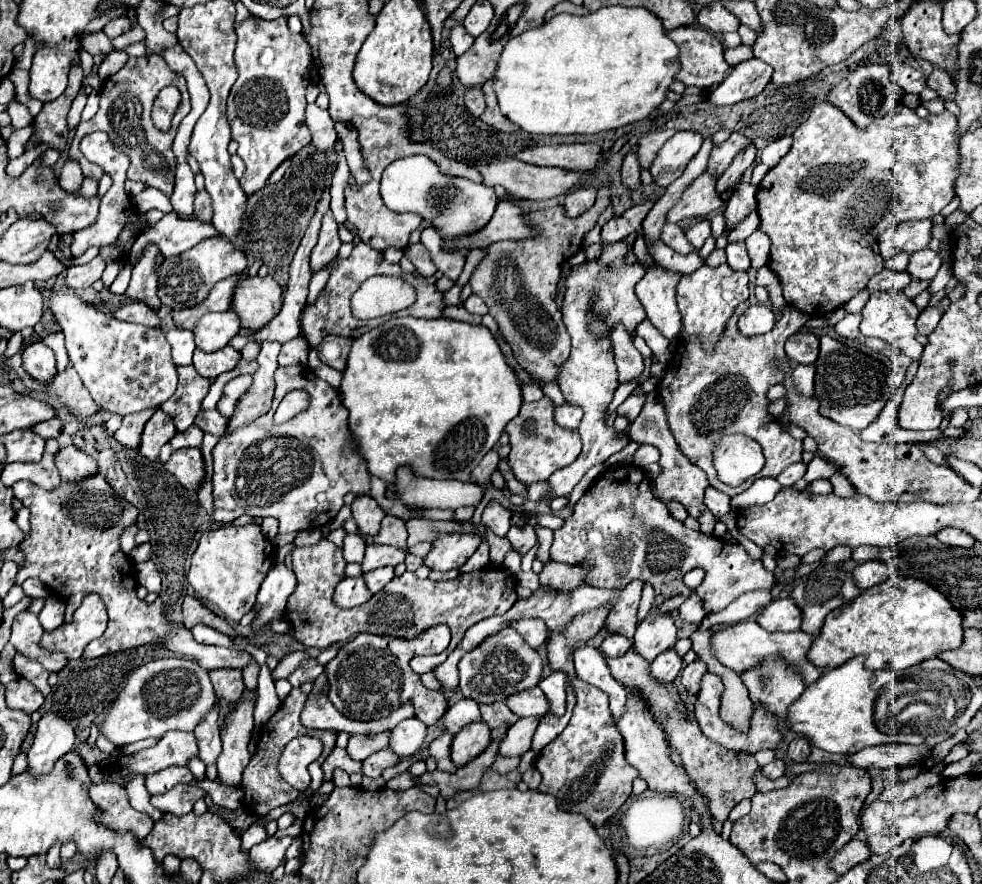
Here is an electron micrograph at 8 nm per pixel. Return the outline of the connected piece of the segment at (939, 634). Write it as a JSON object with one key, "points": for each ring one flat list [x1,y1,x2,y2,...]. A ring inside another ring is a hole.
{"points":[[893,575,881,585,863,591,857,599,843,605,841,611,831,611,825,617,823,629,813,639,809,663,821,669,843,665,853,655,865,657,869,669,909,669,939,651,957,649,963,643,961,615,949,601,925,581]]}

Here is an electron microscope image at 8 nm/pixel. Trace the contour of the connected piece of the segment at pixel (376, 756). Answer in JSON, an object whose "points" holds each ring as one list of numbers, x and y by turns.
{"points":[[381,749,381,751,369,755,369,759,363,761,363,775,379,777,387,767,393,767,397,763,399,763,399,757,393,751]]}

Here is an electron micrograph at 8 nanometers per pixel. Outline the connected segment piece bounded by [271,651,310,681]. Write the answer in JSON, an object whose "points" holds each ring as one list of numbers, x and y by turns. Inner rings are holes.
{"points":[[295,651,287,655,280,661,277,667,272,671,274,681,286,679,300,665,301,661,308,659,310,655,305,651]]}

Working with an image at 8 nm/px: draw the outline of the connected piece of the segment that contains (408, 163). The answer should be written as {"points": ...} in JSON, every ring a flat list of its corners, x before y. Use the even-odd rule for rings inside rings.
{"points":[[411,155,393,161,381,179,381,197,391,211,419,213,423,219,435,221,435,229,441,239,459,239,465,233,473,233,485,227,497,207,497,195,483,183,473,183,461,177,449,177,425,155]]}

